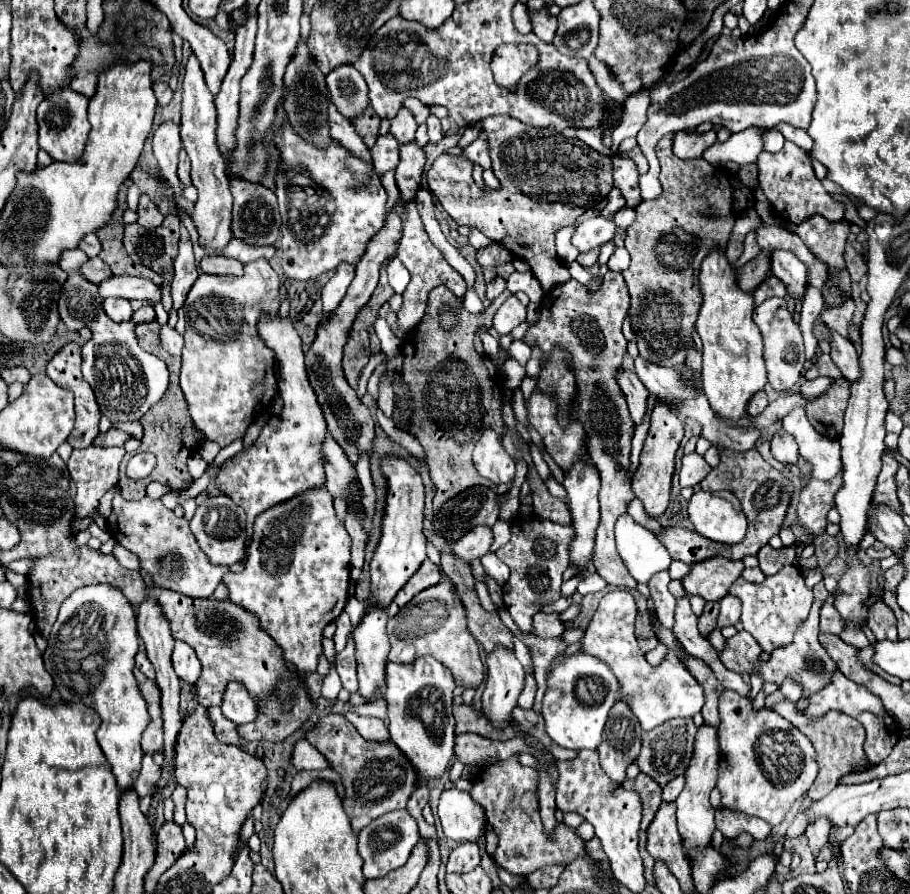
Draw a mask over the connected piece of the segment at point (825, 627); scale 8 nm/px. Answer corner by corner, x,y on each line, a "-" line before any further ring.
833,595
827,597
823,609
821,609
821,631
823,633
841,633
843,625
841,625
841,617
839,613
833,609

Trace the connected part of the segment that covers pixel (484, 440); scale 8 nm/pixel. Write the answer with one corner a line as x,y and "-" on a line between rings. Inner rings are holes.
485,429
473,451
473,463
481,477
493,483
509,483
515,475
515,463
501,445
501,439
493,429

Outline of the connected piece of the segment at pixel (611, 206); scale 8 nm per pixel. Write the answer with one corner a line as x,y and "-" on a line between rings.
611,189
611,193
609,193
609,203
607,203
607,207
601,211
601,215
603,217
607,217
607,219
611,219
613,217
613,213
615,211
619,211
621,207
625,207
625,201
623,201
623,195
619,193
619,189

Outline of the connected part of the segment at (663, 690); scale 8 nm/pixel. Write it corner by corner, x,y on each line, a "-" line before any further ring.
627,591
607,593
601,599
593,619
587,625
587,631
583,637
583,651
599,657
611,667
611,671
619,679
619,701
631,707
643,731
651,731
653,727
673,717
697,715
705,705
705,693
703,693
703,687
695,681
695,677
689,673
687,663
683,659
685,649
679,641
667,647
667,655
661,659
659,665
647,663
633,635
633,623
635,623
633,605
635,601

